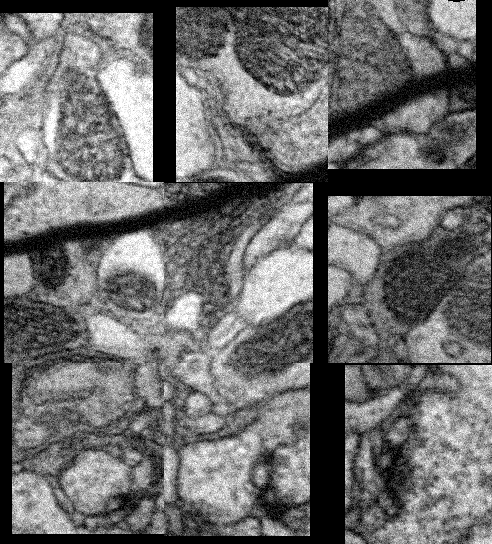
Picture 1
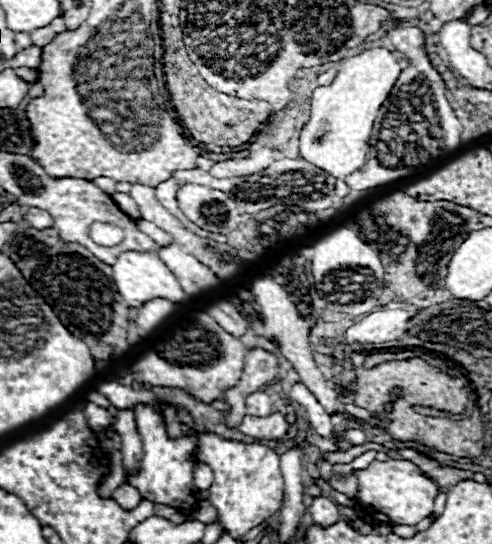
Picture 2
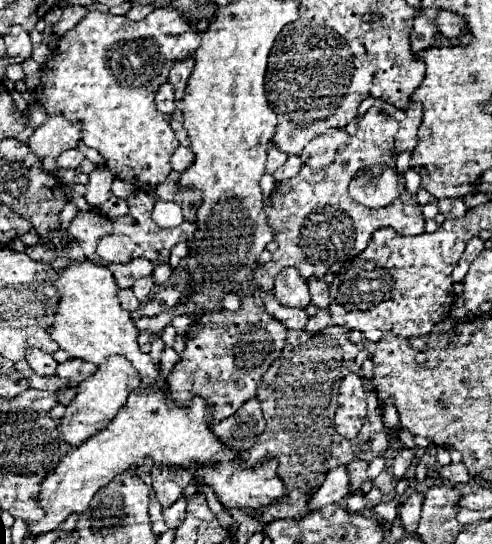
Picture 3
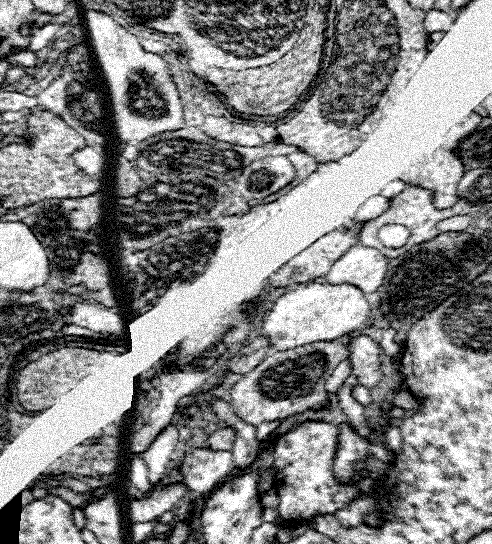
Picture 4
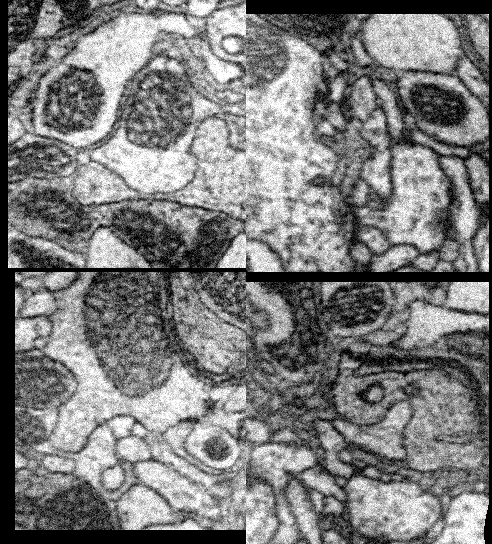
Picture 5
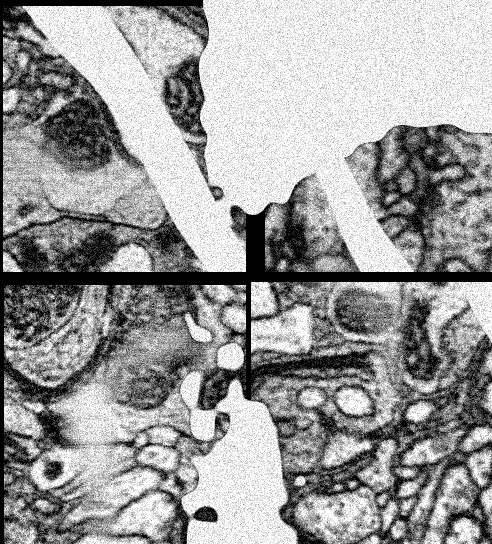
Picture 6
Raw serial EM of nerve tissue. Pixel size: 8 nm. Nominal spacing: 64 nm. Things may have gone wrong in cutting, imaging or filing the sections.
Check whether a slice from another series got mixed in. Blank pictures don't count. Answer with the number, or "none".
3

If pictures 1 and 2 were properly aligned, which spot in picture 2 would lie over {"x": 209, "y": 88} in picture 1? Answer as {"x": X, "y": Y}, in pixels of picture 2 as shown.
{"x": 310, "y": 87}

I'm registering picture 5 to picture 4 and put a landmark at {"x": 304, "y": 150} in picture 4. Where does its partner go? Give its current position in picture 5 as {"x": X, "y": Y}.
{"x": 177, "y": 419}

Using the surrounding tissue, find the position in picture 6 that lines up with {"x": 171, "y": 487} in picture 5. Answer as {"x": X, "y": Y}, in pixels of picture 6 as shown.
{"x": 108, "y": 503}

